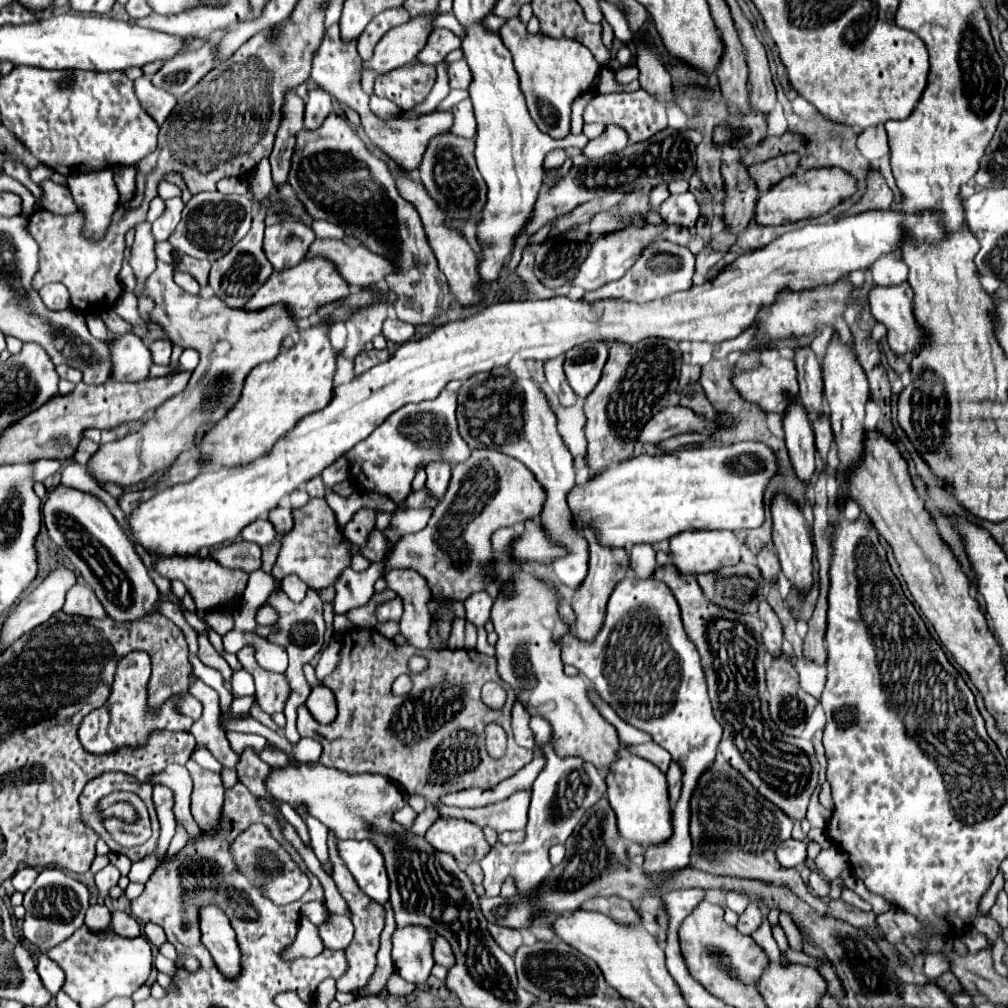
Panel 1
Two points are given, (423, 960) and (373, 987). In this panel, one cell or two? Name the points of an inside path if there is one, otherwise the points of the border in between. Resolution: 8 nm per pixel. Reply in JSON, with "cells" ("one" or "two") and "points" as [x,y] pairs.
{"cells":"two","points":[[396,971],[395,963],[393,963],[393,942],[391,941],[391,937],[393,937],[393,933],[397,928]]}

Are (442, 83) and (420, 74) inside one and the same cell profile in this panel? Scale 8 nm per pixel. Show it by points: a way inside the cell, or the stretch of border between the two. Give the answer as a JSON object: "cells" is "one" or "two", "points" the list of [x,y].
{"cells":"two","points":[[406,112],[411,112],[411,110],[414,107],[416,107],[419,104],[422,104],[426,100],[436,81],[436,66]]}

